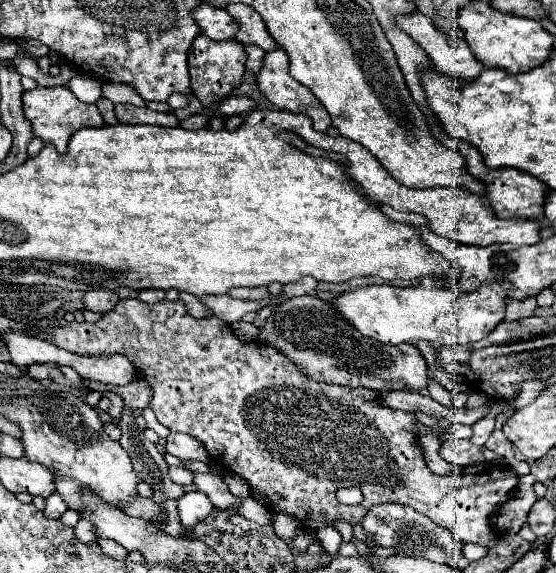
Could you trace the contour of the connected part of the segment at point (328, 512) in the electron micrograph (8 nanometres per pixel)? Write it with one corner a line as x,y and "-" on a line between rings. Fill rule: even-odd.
120,299
118,305
96,323
72,321
62,327
48,325
46,329
32,329
44,331
48,343
76,355
120,353
128,357
140,377
150,385
150,407
162,425
174,433
186,433
198,439
218,465
246,479
254,499
264,499
272,513
276,513
278,503
280,513
292,515
312,531
334,527
338,521
358,525
372,505
392,501
410,505
438,525
448,527
462,543
476,543
490,549
500,537
494,519
502,511
502,505
512,499
518,487
518,473
498,463
466,467
450,475
426,471
428,465
416,443
418,419
414,413
384,405
382,391
310,381
284,353
278,353
278,349
264,343
240,341
230,325
218,317
194,319
180,299
164,299
154,305
140,299
-
338,487
358,487
364,501
354,507
338,503

